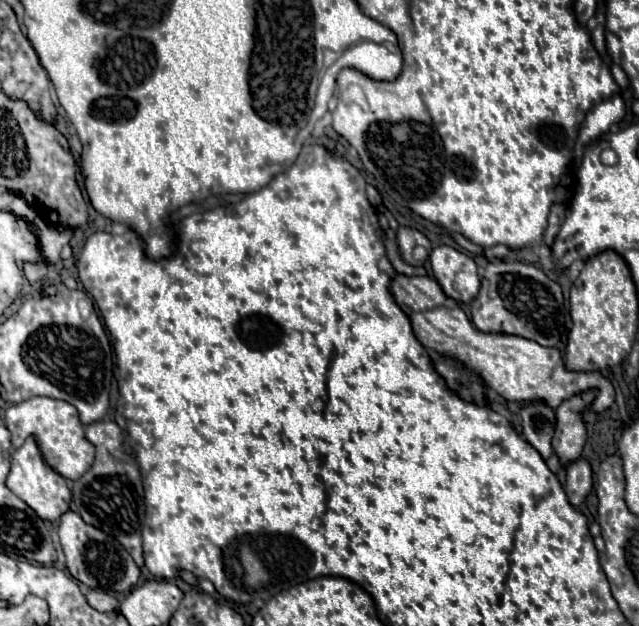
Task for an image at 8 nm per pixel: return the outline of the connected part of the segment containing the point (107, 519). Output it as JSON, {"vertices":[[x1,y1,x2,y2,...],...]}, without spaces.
{"vertices":[[95,422,85,426,85,438,97,448,93,466,73,482,73,510,89,524,105,534,113,536,143,568,143,550,141,550,141,532,143,532,143,486,137,464,121,448,121,428,115,422]]}

